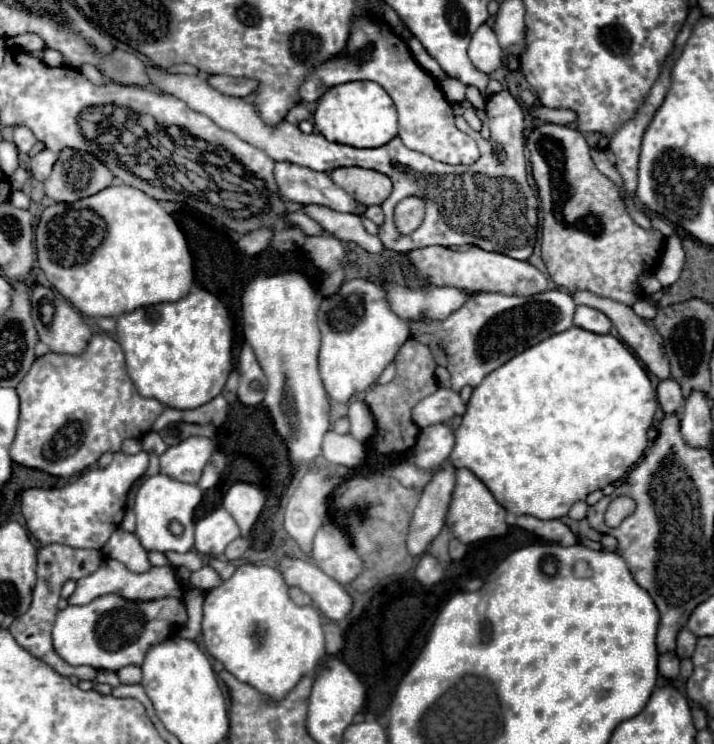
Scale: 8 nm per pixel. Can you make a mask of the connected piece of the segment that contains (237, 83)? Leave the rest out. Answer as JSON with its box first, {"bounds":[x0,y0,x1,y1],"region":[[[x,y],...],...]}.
{"bounds":[207,75,257,99],"region":[[[211,75],[207,77],[207,81],[219,93],[229,97],[241,97],[241,99],[253,95],[253,89],[257,87],[257,83],[251,79],[237,79],[237,77],[225,77],[225,75]]]}

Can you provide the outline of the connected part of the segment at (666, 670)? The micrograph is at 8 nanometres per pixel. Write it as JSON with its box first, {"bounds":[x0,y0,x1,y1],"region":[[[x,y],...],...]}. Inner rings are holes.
{"bounds":[659,653,679,679],"region":[[[677,653],[659,655],[659,673],[667,679],[679,675],[679,657],[677,657]]]}

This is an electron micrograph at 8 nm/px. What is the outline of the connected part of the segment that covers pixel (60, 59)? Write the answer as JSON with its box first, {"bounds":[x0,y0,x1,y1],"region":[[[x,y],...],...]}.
{"bounds":[43,49,65,67],"region":[[[53,49],[43,51],[43,61],[49,67],[63,67],[65,65],[65,57],[59,51],[53,51]]]}

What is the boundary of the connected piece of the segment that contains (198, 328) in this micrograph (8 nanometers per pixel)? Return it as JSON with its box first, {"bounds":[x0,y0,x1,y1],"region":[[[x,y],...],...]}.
{"bounds":[116,289,234,409],"region":[[[193,289],[175,303],[159,303],[125,313],[117,319],[116,340],[121,343],[127,363],[127,373],[143,397],[153,397],[167,407],[197,409],[217,397],[233,369],[234,325],[225,305],[205,289]]]}

